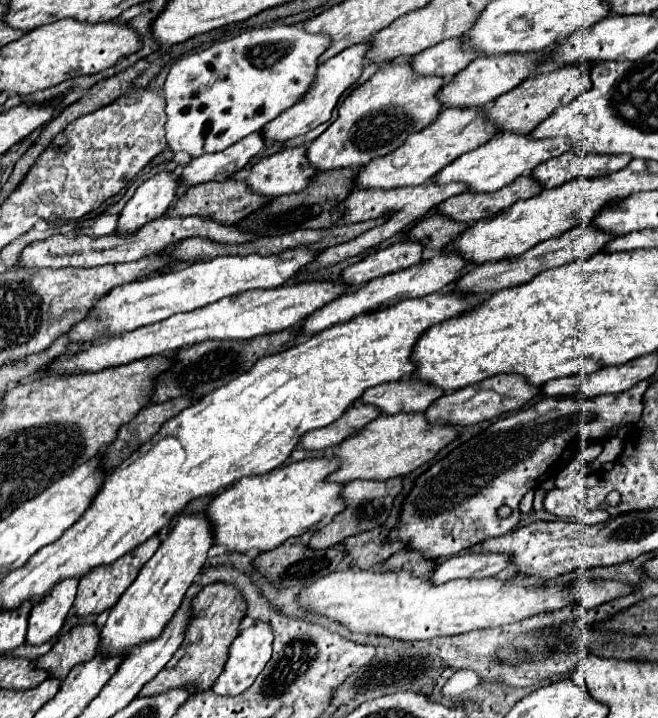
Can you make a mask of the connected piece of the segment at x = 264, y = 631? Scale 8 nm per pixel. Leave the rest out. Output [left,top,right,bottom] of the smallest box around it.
[212,623,272,695]

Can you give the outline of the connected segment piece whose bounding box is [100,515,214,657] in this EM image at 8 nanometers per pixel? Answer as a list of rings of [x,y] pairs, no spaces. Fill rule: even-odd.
[[[180,515],[178,523],[166,537],[166,541],[158,547],[156,555],[140,569],[136,581],[124,591],[120,601],[110,609],[108,621],[100,631],[100,651],[104,657],[120,655],[128,657],[130,651],[146,641],[158,639],[170,623],[172,615],[178,611],[186,589],[192,585],[194,577],[200,573],[208,549],[212,547],[210,539],[210,523],[198,515]]]

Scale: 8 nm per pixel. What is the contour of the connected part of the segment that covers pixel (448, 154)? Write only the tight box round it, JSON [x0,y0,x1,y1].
[354,109,494,189]

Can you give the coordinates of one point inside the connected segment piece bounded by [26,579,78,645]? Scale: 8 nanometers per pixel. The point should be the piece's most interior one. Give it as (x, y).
(46, 619)

